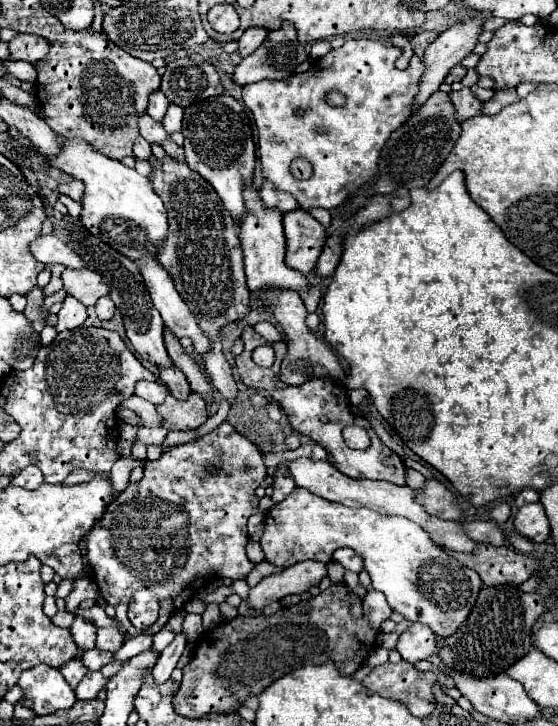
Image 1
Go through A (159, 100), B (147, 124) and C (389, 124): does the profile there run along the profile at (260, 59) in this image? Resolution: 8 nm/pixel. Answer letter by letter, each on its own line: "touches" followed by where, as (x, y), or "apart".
A: apart
B: apart
C: touches (268, 79)

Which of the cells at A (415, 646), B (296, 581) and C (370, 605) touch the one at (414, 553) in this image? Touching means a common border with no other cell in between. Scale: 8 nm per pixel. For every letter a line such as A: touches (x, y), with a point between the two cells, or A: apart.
A: touches (428, 627)
B: touches (305, 560)
C: touches (384, 597)

